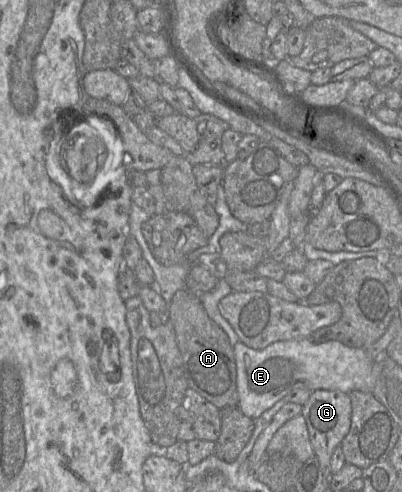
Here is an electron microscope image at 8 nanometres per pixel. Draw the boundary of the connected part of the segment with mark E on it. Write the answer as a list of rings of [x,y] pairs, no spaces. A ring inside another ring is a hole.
[[[297,338],[277,341],[262,350],[255,350],[238,341],[234,345],[237,369],[238,407],[244,415],[256,419],[294,389],[329,390],[350,393],[358,390],[372,393],[375,383],[382,371],[382,362],[372,360],[365,349],[346,346],[339,341],[314,343],[309,338]]]

